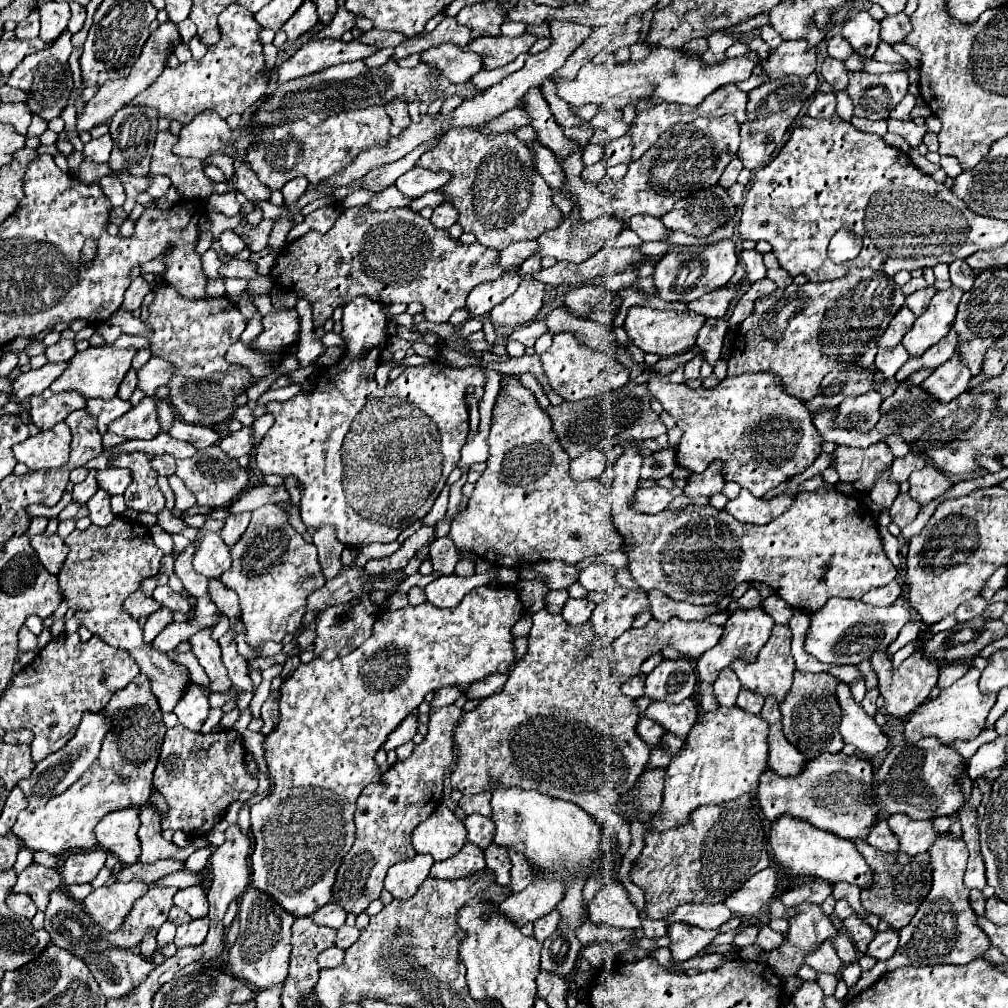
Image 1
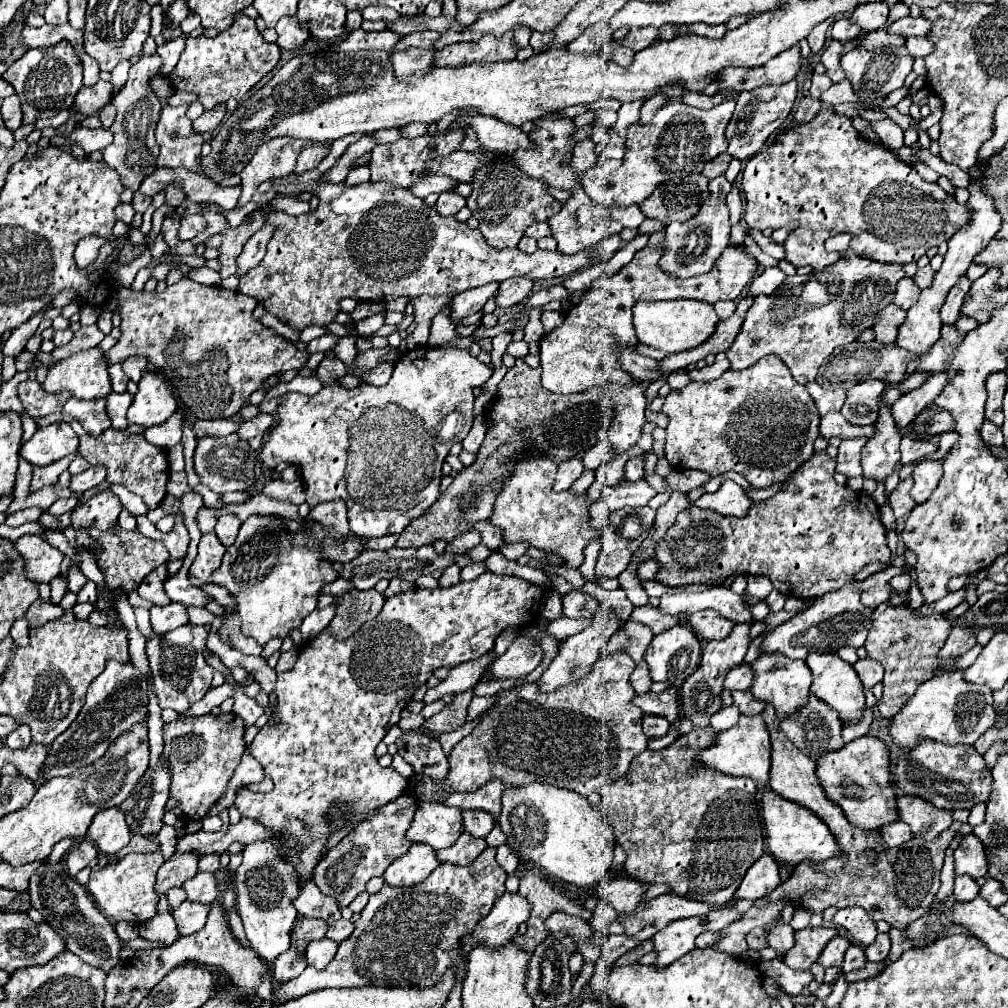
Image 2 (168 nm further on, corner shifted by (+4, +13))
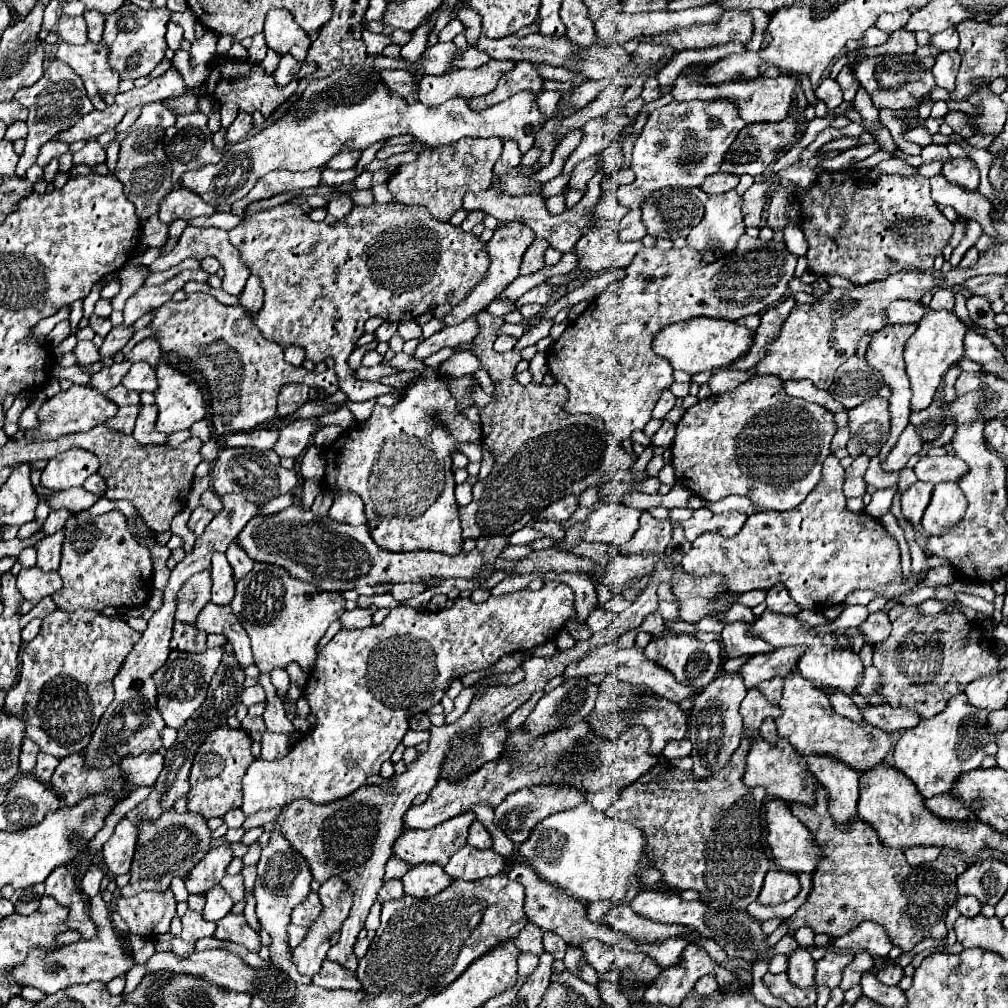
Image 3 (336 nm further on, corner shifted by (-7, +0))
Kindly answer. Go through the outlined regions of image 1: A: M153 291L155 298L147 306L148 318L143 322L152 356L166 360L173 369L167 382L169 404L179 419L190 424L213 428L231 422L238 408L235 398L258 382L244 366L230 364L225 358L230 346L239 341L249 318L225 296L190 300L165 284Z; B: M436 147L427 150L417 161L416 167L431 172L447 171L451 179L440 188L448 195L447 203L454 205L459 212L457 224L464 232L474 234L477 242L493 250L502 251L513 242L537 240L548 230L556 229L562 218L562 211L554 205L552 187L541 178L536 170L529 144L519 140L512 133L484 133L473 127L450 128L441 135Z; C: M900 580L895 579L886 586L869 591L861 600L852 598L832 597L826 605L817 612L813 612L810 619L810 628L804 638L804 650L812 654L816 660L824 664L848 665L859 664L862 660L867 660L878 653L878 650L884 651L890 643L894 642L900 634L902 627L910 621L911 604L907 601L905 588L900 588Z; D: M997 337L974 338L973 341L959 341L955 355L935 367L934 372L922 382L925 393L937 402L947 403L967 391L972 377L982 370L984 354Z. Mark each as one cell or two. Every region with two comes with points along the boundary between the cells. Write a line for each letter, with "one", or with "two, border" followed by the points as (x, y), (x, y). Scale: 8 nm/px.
A: one
B: one
C: two, border (903, 596), (899, 596), (890, 605), (884, 606), (871, 605), (861, 601)
D: two, border (955, 354), (965, 365), (973, 376)

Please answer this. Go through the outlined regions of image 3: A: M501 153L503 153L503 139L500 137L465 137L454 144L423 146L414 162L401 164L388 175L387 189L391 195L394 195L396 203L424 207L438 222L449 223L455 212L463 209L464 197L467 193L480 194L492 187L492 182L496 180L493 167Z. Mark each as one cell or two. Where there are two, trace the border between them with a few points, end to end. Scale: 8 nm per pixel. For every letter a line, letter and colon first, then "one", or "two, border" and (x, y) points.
A: one

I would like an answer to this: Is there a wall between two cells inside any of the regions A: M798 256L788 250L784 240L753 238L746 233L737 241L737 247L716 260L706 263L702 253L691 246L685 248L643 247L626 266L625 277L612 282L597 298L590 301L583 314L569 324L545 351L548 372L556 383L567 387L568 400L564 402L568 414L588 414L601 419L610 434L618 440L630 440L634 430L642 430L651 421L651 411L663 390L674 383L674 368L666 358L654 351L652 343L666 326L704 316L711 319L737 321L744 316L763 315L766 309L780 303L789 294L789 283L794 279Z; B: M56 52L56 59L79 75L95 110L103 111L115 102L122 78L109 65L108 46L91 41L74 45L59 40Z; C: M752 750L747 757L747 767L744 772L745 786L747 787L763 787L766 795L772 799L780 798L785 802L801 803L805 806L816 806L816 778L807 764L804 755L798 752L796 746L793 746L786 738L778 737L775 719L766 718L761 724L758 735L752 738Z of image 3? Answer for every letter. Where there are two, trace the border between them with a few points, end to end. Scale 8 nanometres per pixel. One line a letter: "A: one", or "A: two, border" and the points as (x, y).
A: one
B: one
C: two, border (757, 735), (772, 744), (777, 741), (778, 737)

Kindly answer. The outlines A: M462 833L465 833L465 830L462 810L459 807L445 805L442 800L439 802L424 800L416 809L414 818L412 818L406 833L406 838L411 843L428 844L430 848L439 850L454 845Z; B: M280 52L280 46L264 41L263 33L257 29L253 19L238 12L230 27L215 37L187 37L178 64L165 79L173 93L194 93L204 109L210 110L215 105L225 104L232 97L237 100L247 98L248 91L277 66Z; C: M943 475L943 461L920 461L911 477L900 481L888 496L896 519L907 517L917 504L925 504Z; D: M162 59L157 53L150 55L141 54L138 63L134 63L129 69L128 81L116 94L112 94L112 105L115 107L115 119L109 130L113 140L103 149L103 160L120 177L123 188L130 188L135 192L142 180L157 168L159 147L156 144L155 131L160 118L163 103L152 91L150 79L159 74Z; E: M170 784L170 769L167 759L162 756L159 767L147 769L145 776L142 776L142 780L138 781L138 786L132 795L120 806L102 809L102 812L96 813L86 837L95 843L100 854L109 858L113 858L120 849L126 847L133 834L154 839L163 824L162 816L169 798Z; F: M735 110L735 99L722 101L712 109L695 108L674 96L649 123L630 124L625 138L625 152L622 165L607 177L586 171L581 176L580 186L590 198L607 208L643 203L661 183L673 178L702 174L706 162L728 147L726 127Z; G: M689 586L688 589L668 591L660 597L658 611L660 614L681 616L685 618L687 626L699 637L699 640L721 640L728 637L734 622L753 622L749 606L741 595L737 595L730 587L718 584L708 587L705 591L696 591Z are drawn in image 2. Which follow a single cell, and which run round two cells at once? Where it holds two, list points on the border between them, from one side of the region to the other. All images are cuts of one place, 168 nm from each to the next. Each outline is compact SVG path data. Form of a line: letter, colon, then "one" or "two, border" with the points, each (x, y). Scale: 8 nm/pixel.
A: one
B: one
C: two, border (911, 477), (912, 485), (909, 494), (916, 504)
D: one
E: two, border (120, 806), (129, 831), (132, 834)
F: one
G: two, border (685, 618), (697, 610), (713, 609), (733, 622)

